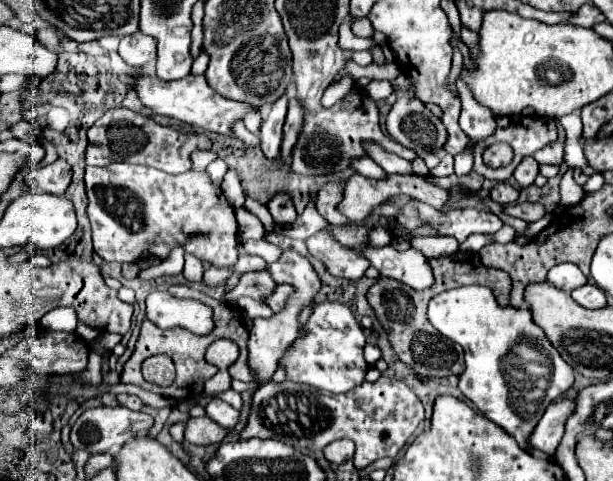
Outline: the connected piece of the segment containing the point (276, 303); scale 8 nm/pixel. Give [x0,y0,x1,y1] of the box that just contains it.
[266,285,294,313]

